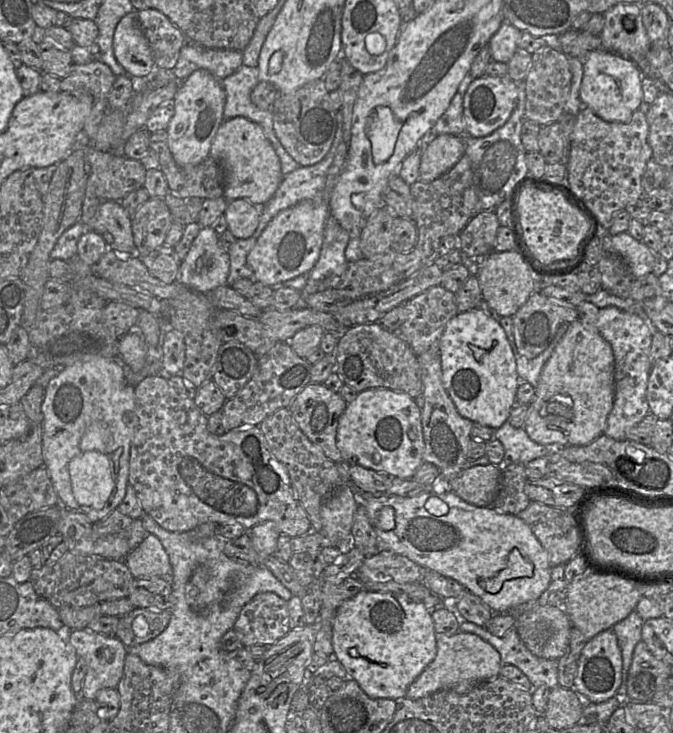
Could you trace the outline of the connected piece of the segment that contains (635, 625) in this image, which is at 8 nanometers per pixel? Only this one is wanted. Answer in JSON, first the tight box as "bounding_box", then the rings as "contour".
{"bounding_box":[612,611,644,706],"contour":[[[632,611],[625,619],[616,623],[612,630],[618,639],[619,648],[622,656],[622,678],[621,685],[617,690],[620,697],[619,706],[628,701],[627,697],[627,678],[628,670],[632,661],[632,655],[636,644],[641,640],[641,632],[644,620],[637,611]]]}

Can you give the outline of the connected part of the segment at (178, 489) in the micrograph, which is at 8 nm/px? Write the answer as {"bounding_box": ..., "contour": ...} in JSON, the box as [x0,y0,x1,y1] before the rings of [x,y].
{"bounding_box":[128,375,312,538],"contour":[[[159,375],[146,376],[136,386],[134,386],[134,397],[134,413],[137,415],[137,425],[134,430],[130,446],[128,484],[134,488],[139,503],[144,511],[144,515],[151,517],[160,527],[171,532],[187,532],[206,522],[214,522],[218,526],[240,523],[248,531],[251,530],[251,528],[255,525],[265,521],[275,522],[280,532],[288,535],[291,538],[303,536],[312,531],[309,517],[301,502],[296,497],[296,494],[290,484],[286,469],[271,454],[259,426],[233,429],[220,436],[210,433],[207,429],[207,416],[205,416],[197,408],[193,399],[179,395],[175,389],[168,384],[167,379]]]}

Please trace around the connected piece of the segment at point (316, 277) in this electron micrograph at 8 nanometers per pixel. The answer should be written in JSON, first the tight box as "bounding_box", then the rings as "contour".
{"bounding_box":[293,214,359,309],"contour":[[[329,214],[324,226],[323,243],[321,246],[319,258],[316,261],[313,268],[309,271],[309,273],[304,274],[306,284],[300,291],[300,299],[293,309],[307,308],[305,301],[309,295],[318,292],[319,282],[321,282],[324,278],[328,276],[340,275],[344,272],[347,263],[347,259],[345,257],[345,249],[347,247],[350,238],[358,234],[359,233],[350,233],[349,231],[345,230],[337,222],[337,220],[332,215]]]}

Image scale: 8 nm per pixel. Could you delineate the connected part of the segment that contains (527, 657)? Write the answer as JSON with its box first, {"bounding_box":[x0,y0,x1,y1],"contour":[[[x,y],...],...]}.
{"bounding_box":[459,620,559,690],"contour":[[[466,620],[461,621],[459,630],[475,634],[491,644],[499,652],[501,662],[519,668],[528,677],[533,688],[545,685],[552,690],[559,686],[558,660],[544,659],[532,654],[520,639],[515,626],[503,637],[497,637],[486,627]]]}

